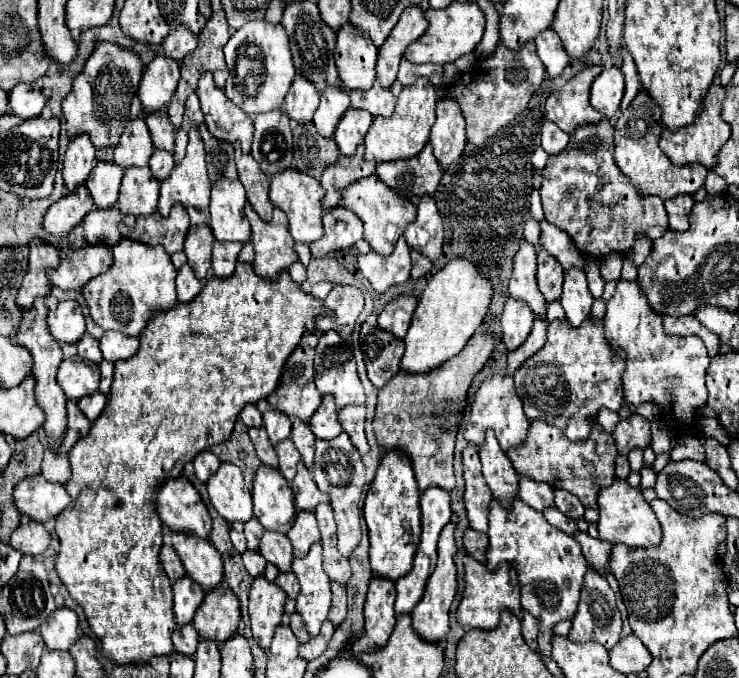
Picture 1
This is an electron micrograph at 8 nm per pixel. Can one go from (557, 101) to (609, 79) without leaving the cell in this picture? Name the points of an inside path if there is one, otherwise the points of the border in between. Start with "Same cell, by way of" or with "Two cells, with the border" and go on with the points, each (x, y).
Two cells, with the border (603, 117), (603, 114), (592, 106), (589, 93), (592, 82), (598, 74), (604, 71), (606, 65)

